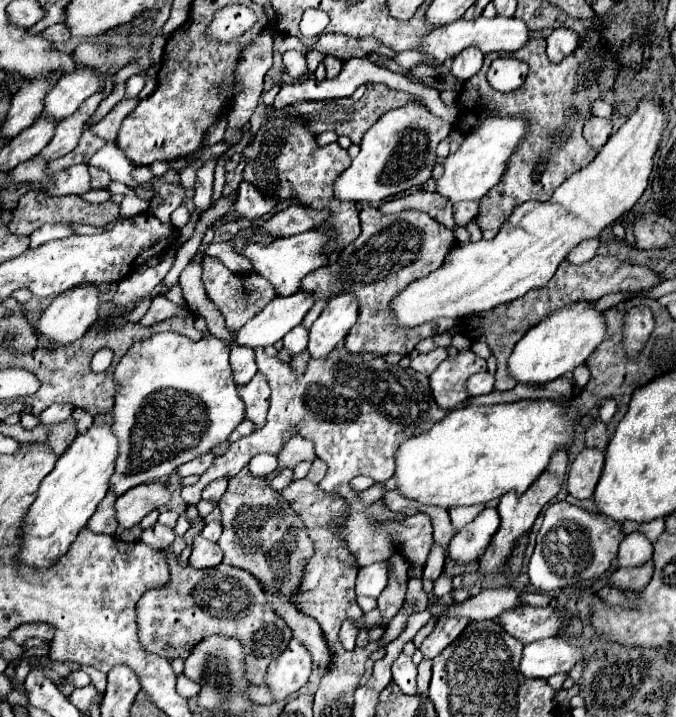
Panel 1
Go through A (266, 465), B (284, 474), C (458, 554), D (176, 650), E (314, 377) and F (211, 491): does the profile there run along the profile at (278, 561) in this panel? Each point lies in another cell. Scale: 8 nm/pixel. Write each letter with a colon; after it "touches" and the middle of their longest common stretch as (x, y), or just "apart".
A: touches (252, 473)
B: touches (272, 487)
C: apart
D: touches (247, 571)
E: touches (238, 471)
F: touches (225, 490)

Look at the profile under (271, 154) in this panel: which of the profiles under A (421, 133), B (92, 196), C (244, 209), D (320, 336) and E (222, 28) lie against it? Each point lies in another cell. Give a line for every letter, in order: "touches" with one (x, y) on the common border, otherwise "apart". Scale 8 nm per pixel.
A: touches (333, 184)
B: apart
C: touches (261, 191)
D: apart
E: apart

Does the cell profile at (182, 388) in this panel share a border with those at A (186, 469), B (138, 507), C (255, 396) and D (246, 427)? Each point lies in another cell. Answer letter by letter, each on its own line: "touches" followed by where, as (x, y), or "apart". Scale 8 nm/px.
A: touches (193, 458)
B: touches (139, 484)
C: touches (242, 400)
D: touches (234, 427)

